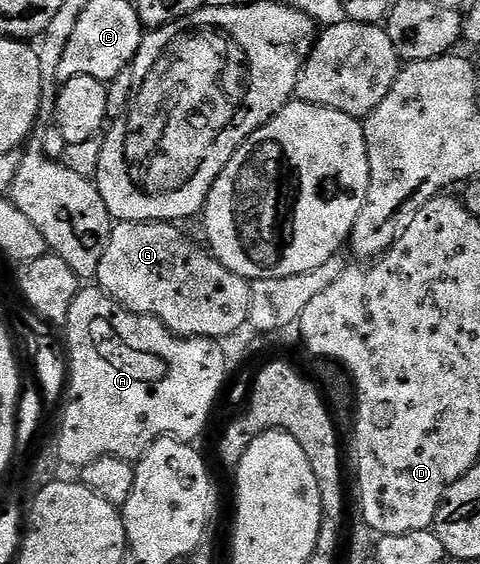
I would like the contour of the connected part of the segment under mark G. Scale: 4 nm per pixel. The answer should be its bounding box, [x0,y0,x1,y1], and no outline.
[94,221,252,339]

